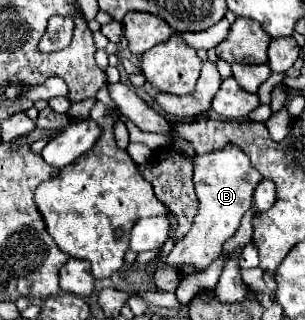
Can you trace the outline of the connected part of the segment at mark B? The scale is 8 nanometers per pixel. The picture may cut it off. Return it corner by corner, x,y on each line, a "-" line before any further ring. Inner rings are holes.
227,144
221,150
197,156
193,182
195,194
199,194
199,210
193,220
193,228
183,240
173,246
173,250
161,262
171,264
175,270
179,270
183,264
191,264
197,272
203,272
215,258
223,254
221,244
239,228
243,214
253,204
253,192
261,178
263,176
251,166
247,154
239,146

